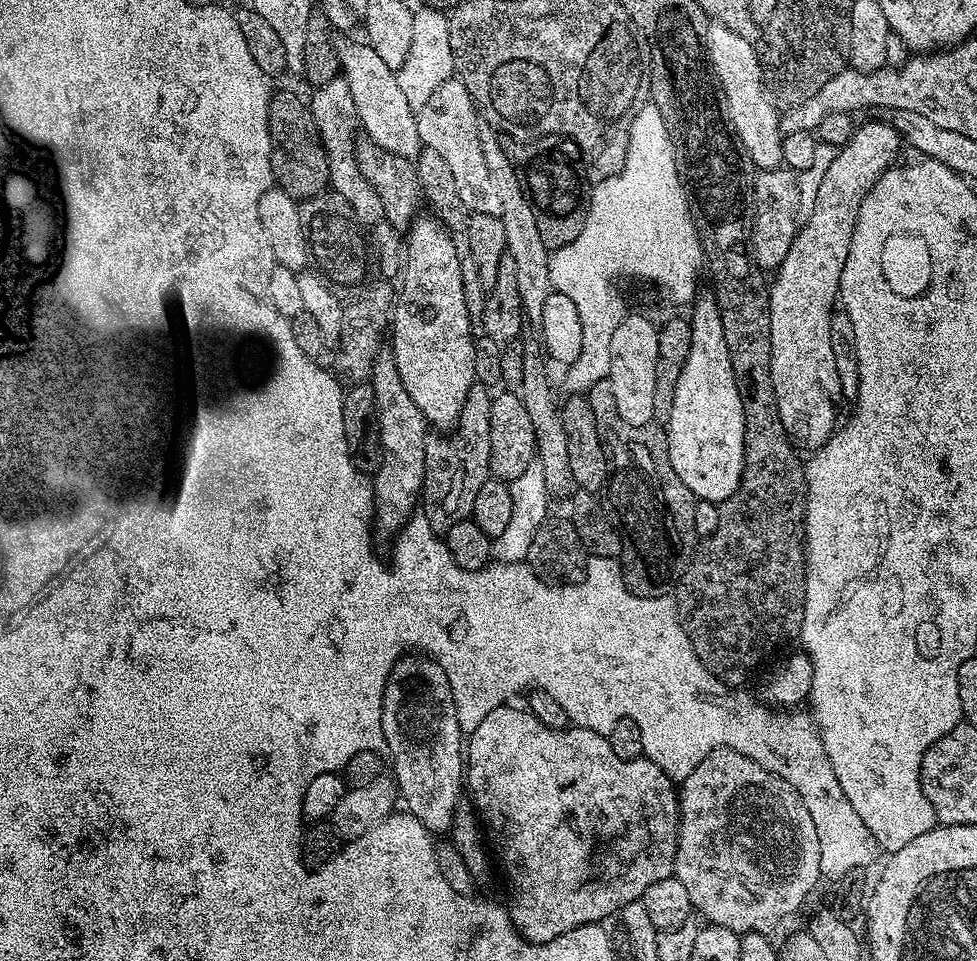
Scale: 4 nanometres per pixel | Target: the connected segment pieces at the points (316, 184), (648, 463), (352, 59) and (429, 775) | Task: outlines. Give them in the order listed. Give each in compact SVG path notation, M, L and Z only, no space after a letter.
M280 92L268 102L268 133L272 135L272 179L275 187L297 202L329 187L328 155L320 141L311 107L292 92Z
M609 379L594 382L586 393L590 410L594 410L594 422L598 422L598 434L608 451L610 475L606 485L608 500L606 511L613 524L620 529L622 550L618 557L620 567L624 570L624 582L631 592L638 596L662 596L671 593L688 569L692 554L698 544L694 530L694 506L697 498L688 489L686 482L674 474L674 466L668 453L668 433L661 425L653 422L642 426L630 426L618 414L618 402L614 402L614 386Z
M340 42L337 45L341 73L353 95L357 121L363 133L373 144L382 146L398 157L415 159L423 148L418 134L414 110L406 99L408 90L403 81L396 78L395 69L386 65L366 42Z
M405 654L397 660L384 687L382 730L388 743L387 755L392 756L390 772L392 768L391 775L396 781L403 807L412 812L418 822L426 825L429 832L451 833L454 814L462 804L460 787L462 790L466 784L466 752L462 747L462 733L452 701L452 691L440 664L423 654Z

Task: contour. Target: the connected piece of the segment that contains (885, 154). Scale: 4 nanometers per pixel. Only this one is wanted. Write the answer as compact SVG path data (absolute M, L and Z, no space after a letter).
M883 119L880 120L873 124L864 124L861 128L859 125L844 147L837 151L830 168L823 175L822 186L818 188L818 196L811 211L799 225L786 258L782 258L782 266L776 269L770 280L770 374L774 378L774 398L778 398L778 414L782 418L782 426L786 426L786 434L801 449L820 448L838 428L836 403L841 403L842 397L833 349L830 347L830 320L838 304L842 266L846 266L846 254L850 254L850 238L854 234L858 210L866 194L872 189L874 182L878 182L881 174L888 171L895 161L892 159L902 149L902 141L895 128Z

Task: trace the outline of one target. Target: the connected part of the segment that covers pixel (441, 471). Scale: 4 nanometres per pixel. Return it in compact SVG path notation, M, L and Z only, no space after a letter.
M473 384L454 427L443 435L436 434L424 446L424 491L422 514L438 534L446 534L454 522L469 519L482 482L490 479L490 406L493 393L489 385Z

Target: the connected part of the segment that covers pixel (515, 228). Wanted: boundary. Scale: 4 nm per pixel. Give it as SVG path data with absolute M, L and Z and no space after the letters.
M488 126L481 127L480 141L482 154L486 157L486 166L490 169L490 178L498 189L498 199L502 201L502 214L500 221L506 229L507 256L514 258L514 267L518 270L518 290L520 301L524 306L524 314L529 325L539 326L542 322L542 309L546 303L549 292L553 291L548 269L550 251L542 244L541 235L538 234L537 223L534 220L534 210L531 202L524 196L523 188L511 164L511 155L504 153L496 132Z

